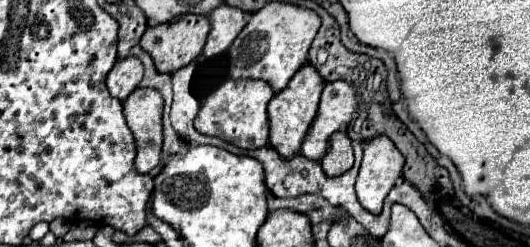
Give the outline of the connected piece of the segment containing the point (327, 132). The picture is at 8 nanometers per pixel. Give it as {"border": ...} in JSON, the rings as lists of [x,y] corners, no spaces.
{"border":[[[345,80],[327,82],[321,94],[317,116],[303,140],[301,154],[309,160],[321,160],[327,152],[327,142],[333,132],[345,130],[355,114],[357,94],[353,84]]]}

